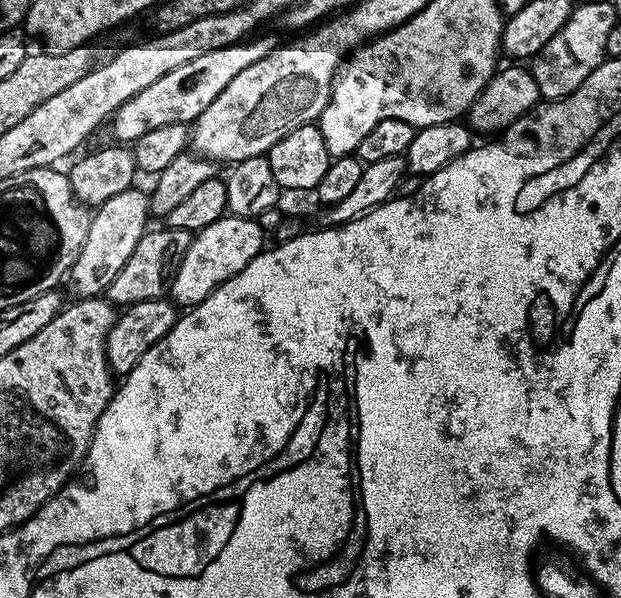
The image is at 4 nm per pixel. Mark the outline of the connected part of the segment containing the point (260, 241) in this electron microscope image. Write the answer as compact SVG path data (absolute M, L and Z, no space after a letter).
M220 216L211 226L196 233L191 246L183 254L183 262L171 281L171 296L178 305L192 306L203 302L227 278L239 274L247 262L251 262L267 244L267 234L248 216Z

